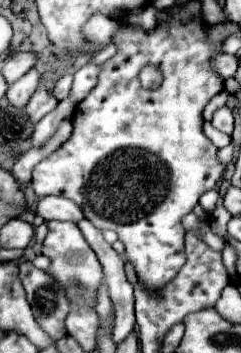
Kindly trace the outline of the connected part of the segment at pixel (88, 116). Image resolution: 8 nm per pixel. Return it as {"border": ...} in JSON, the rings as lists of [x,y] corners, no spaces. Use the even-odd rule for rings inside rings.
{"border":[[[171,21],[167,25],[157,25],[151,33],[145,33],[137,25],[127,25],[127,29],[119,31],[115,35],[117,55],[105,61],[95,89],[77,105],[71,137],[65,145],[35,165],[31,177],[31,187],[39,197],[67,197],[81,207],[85,219],[89,219],[97,229],[113,229],[123,241],[125,255],[135,265],[137,277],[145,289],[163,287],[177,277],[187,261],[181,219],[193,211],[203,193],[217,185],[225,171],[225,163],[217,157],[219,149],[201,129],[203,107],[223,89],[223,79],[211,69],[211,57],[221,53],[221,43],[207,41],[205,29],[207,25],[197,21]],[[143,65],[161,67],[163,83],[159,89],[147,91],[141,87],[137,75]]]}

